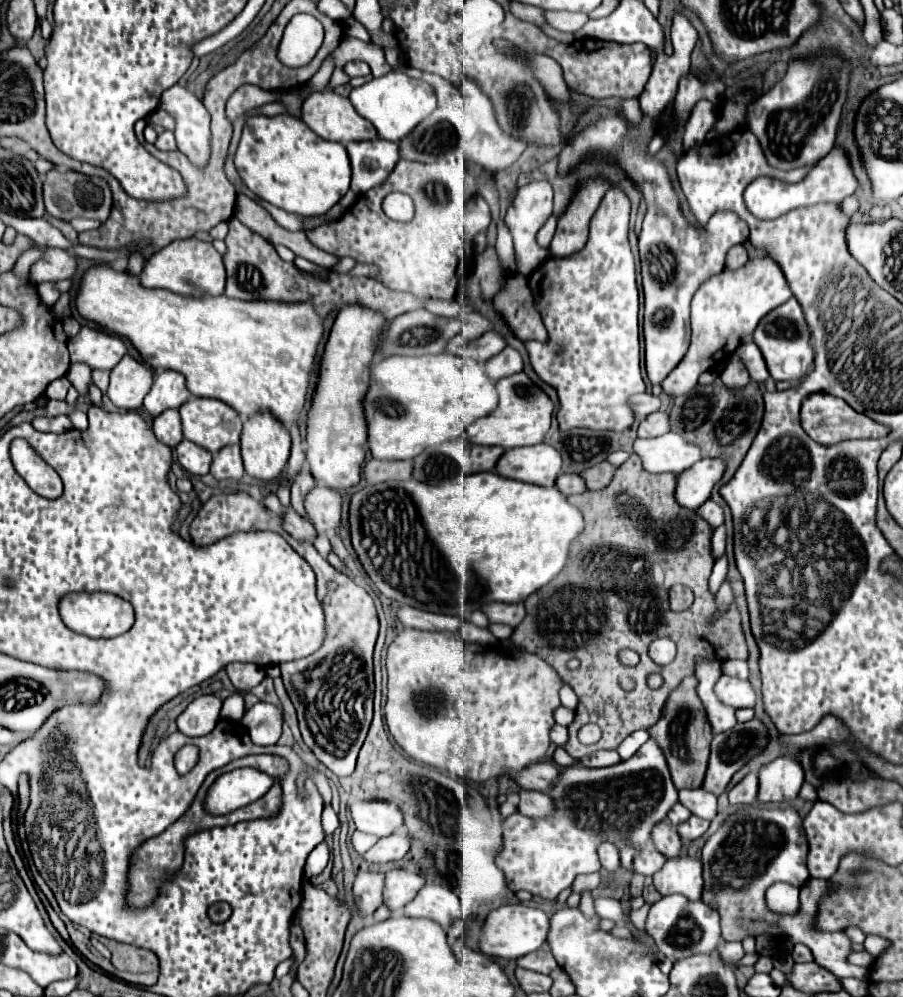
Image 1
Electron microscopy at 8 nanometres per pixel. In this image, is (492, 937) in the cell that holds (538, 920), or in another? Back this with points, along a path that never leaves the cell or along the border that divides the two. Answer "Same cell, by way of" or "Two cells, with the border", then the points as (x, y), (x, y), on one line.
Same cell, by way of (535, 914), (529, 922)

